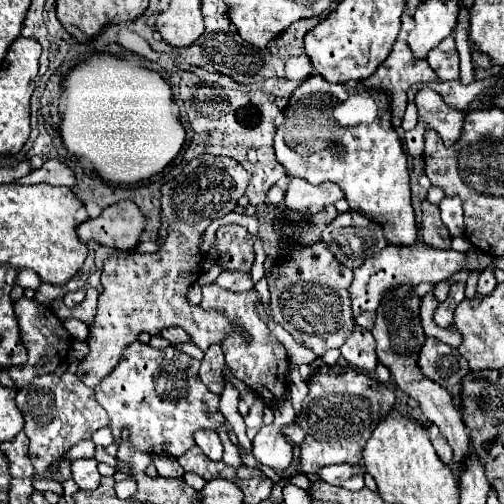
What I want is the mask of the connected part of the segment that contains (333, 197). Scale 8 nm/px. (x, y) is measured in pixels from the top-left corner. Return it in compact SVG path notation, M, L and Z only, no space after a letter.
M294 177L286 191L286 207L292 211L308 213L308 215L318 213L340 199L344 199L342 189L330 181L322 185L310 185L308 181Z

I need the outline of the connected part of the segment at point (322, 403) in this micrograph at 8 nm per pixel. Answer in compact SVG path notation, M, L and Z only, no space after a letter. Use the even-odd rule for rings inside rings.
M346 367L342 373L314 373L308 381L308 395L302 409L296 413L306 439L300 443L298 471L302 475L318 473L326 465L338 463L362 463L362 449L378 425L382 413L394 407L394 391L376 379ZM320 431L322 439L316 439Z

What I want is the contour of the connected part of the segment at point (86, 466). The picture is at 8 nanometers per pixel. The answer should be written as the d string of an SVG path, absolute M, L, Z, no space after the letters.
M96 459L72 461L72 479L80 489L96 489L100 485L100 473L96 465L98 465Z

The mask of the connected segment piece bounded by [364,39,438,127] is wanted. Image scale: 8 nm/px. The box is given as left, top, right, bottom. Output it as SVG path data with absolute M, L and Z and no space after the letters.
M398 39L394 43L394 49L390 57L376 69L374 75L370 75L366 85L370 89L382 89L390 95L392 103L392 125L400 127L404 109L406 109L406 93L408 89L418 81L430 81L438 79L436 73L430 69L426 59L416 59L404 39Z

